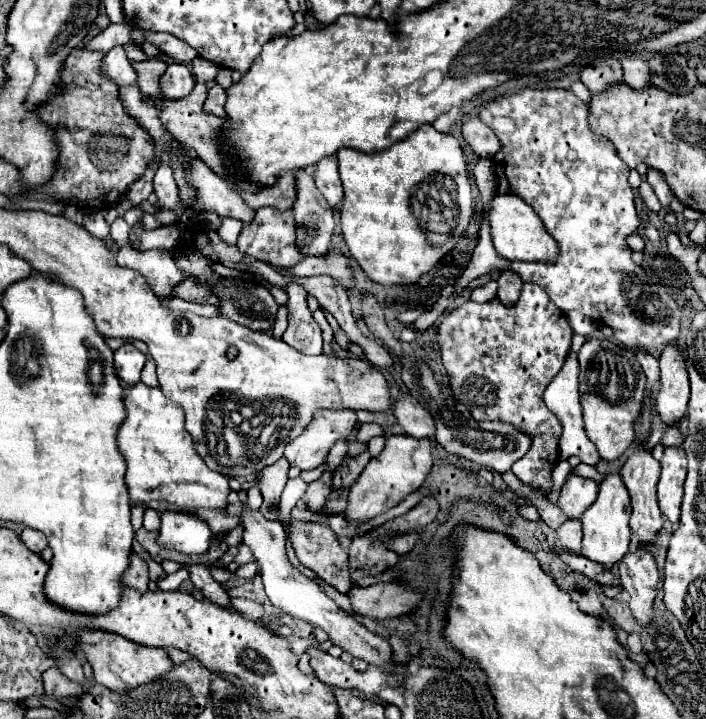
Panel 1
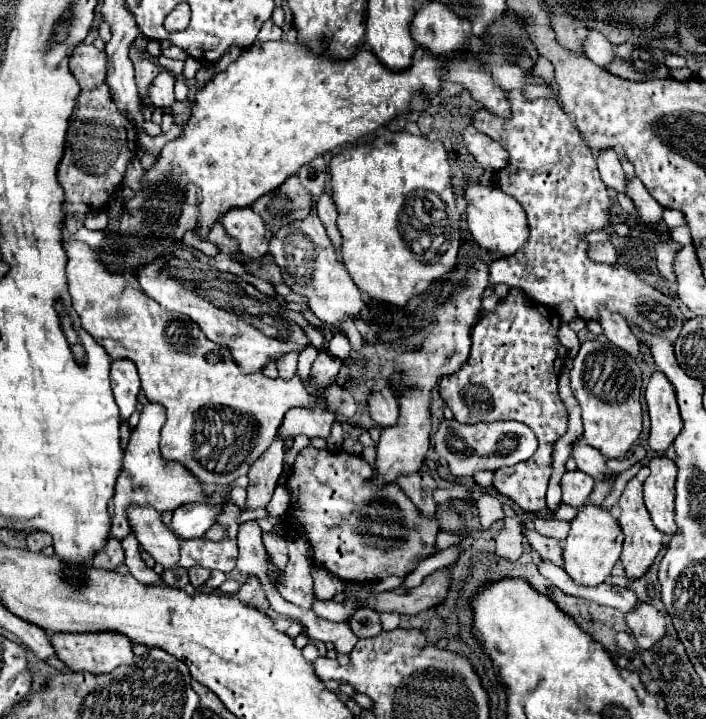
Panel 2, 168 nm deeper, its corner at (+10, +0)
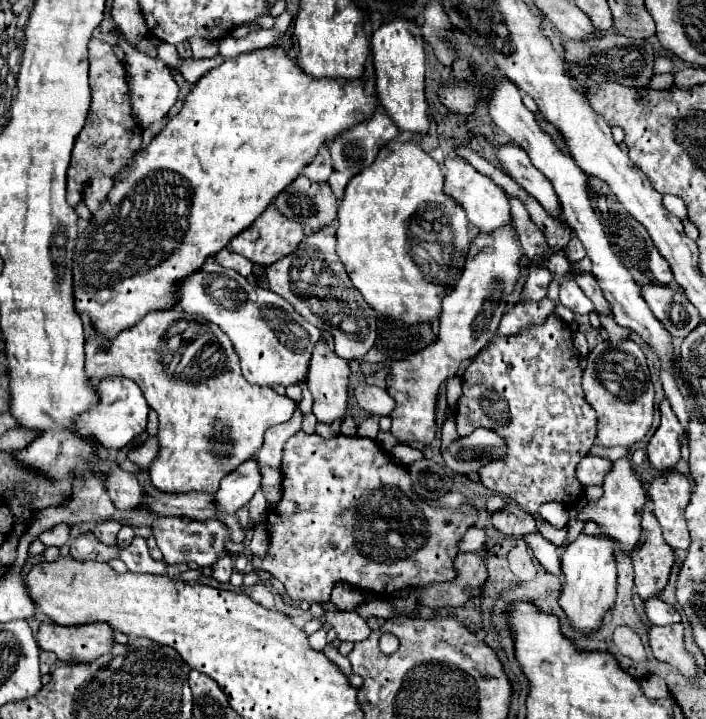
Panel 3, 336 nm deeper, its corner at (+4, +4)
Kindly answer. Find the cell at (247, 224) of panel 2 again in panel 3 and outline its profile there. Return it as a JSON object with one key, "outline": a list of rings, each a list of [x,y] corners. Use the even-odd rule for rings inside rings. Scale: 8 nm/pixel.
{"outline":[[[270,204],[262,212],[262,216],[254,220],[254,224],[250,228],[246,228],[244,232],[240,232],[238,236],[232,238],[230,246],[232,246],[234,252],[246,256],[250,262],[260,264],[260,266],[270,266],[274,262],[278,262],[280,258],[292,254],[298,248],[300,240],[304,240],[304,236],[308,236],[308,232],[306,232],[306,228],[302,224],[286,218],[284,214],[278,212],[278,208],[274,204]]]}

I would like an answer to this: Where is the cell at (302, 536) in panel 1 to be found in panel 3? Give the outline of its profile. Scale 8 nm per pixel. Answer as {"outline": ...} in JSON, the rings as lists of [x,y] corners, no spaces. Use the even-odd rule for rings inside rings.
{"outline":[[[340,584],[338,588],[332,590],[332,598],[330,602],[338,608],[338,610],[354,610],[358,608],[360,604],[364,604],[364,596],[360,590],[348,586],[348,584]]]}

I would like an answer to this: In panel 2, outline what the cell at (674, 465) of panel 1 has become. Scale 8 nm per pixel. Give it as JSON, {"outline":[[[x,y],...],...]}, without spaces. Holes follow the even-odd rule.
{"outline":[[[654,456],[650,460],[650,476],[644,482],[644,502],[654,526],[664,534],[674,534],[674,482],[676,468],[668,456]]]}

